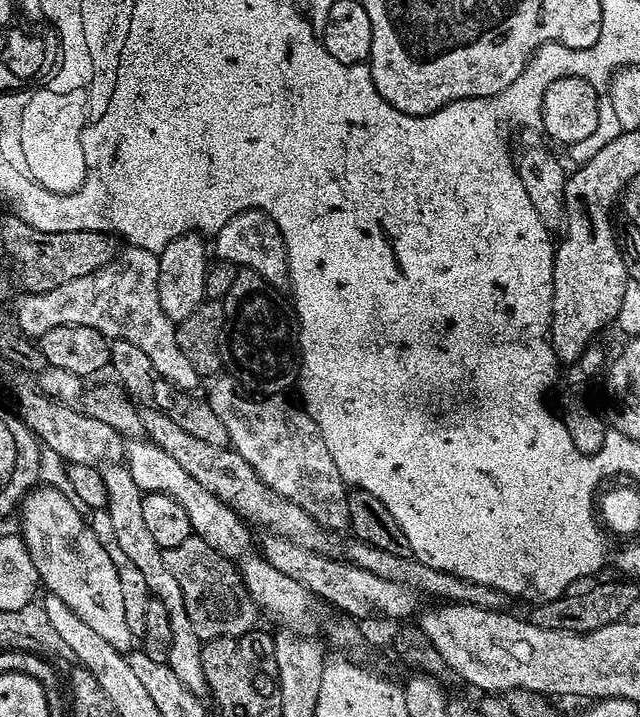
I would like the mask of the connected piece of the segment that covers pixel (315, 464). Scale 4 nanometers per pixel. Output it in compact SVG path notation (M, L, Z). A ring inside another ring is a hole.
M228 384L214 385L206 401L214 414L218 414L222 426L226 426L228 444L254 466L266 487L278 494L296 492L296 484L316 480L316 472L332 472L332 480L336 480L338 466L332 468L334 460L328 460L330 450L326 450L326 442L314 418L310 418L299 403L284 400L288 398L232 400L233 385Z

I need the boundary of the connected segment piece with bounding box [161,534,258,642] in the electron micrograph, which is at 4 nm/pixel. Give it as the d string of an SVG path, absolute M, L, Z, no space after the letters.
M193 534L186 538L186 542L163 549L161 556L166 569L174 574L175 581L182 588L186 614L189 615L190 626L199 640L205 642L245 636L257 627L258 609L244 584L239 568L221 552L214 550L214 546L210 546L201 536Z

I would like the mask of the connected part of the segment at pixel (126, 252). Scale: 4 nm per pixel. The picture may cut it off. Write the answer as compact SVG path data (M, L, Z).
M121 247L116 257L106 266L94 270L94 274L74 278L74 282L66 282L66 286L58 286L49 292L25 291L14 307L16 324L29 338L39 338L46 334L46 330L54 330L54 326L90 326L109 341L125 340L138 346L138 350L150 358L154 370L162 374L164 383L175 386L201 383L202 378L194 370L190 358L186 358L178 346L176 324L166 318L162 302L158 302L159 261L159 255L150 250Z

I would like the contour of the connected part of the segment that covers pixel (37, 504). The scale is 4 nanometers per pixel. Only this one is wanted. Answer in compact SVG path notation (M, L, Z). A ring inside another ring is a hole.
M51 486L32 488L18 505L19 535L34 562L40 584L49 593L62 598L99 637L106 638L120 653L127 653L133 647L134 637L126 623L118 570L114 562L110 562L110 554L106 554L102 542L98 542L91 523L82 514L84 512L64 495L61 489Z

